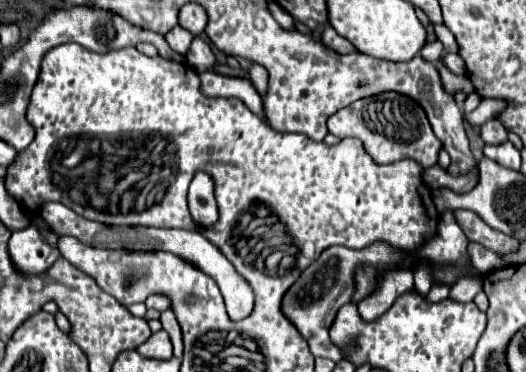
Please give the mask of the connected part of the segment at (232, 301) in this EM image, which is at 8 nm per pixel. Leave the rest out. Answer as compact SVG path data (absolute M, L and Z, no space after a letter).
M45 203L43 205L43 219L47 221L49 229L53 233L61 235L73 235L77 239L81 239L85 245L93 245L93 247L103 247L103 249L125 249L125 251L171 251L191 263L195 263L201 271L215 279L225 305L227 305L227 313L233 321L245 319L251 311L253 311L253 291L249 287L249 283L235 271L235 267L219 253L219 249L215 245L211 245L199 231L181 231L181 229L157 229L157 227L143 227L143 225L135 225L135 227L127 227L127 225L103 225L91 219L85 219L81 215L77 215L75 211L71 211L69 207L65 207L63 203Z

